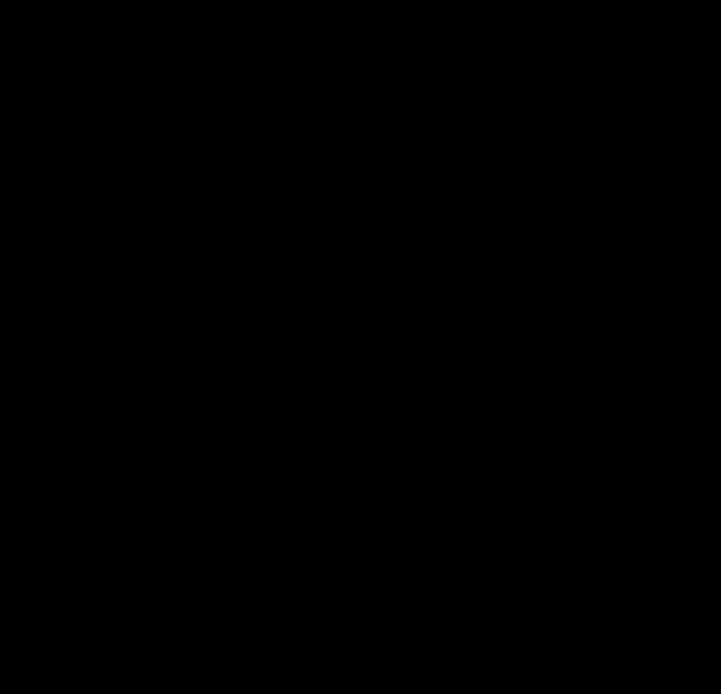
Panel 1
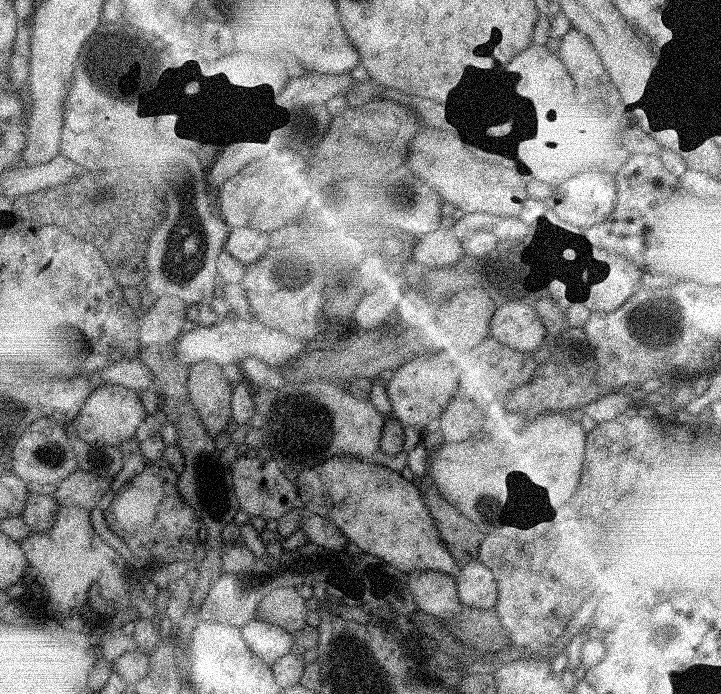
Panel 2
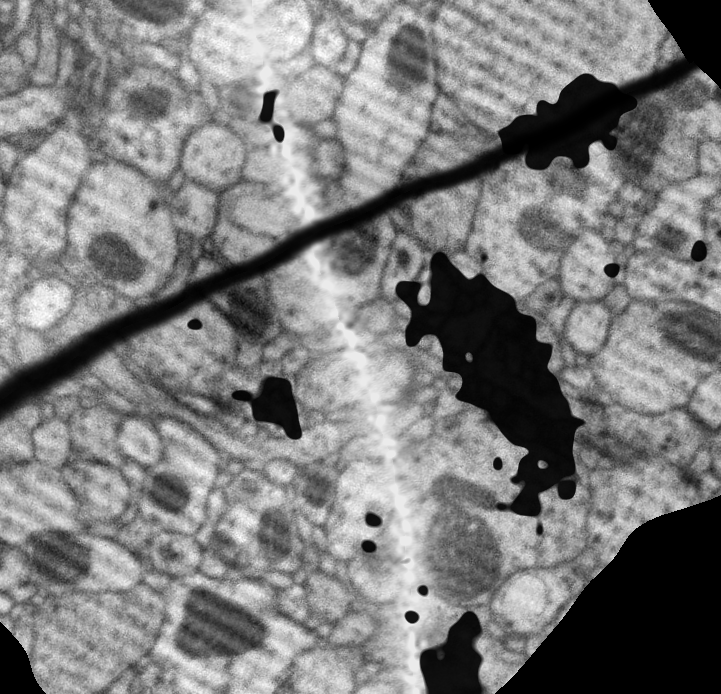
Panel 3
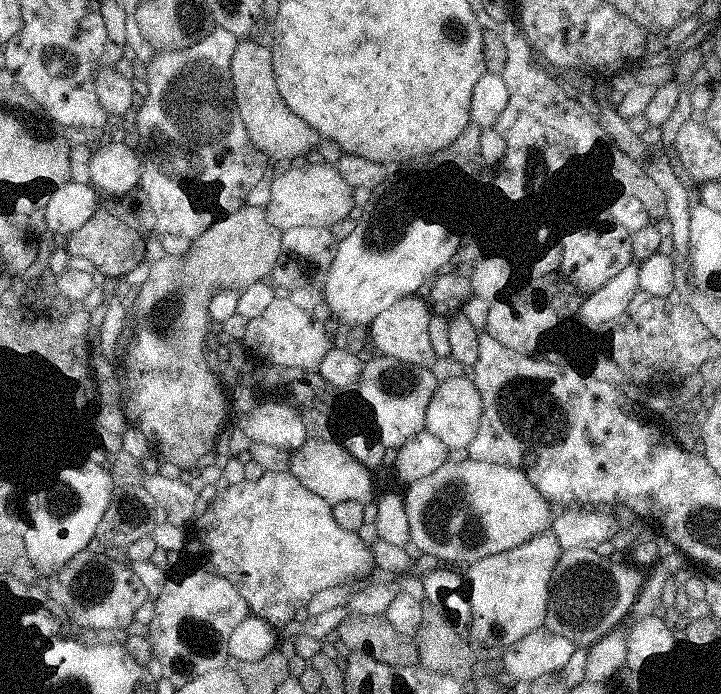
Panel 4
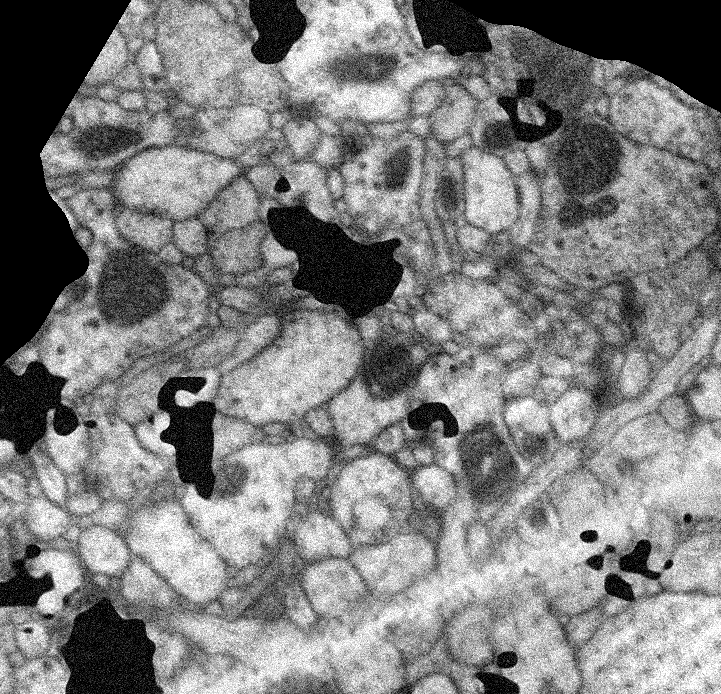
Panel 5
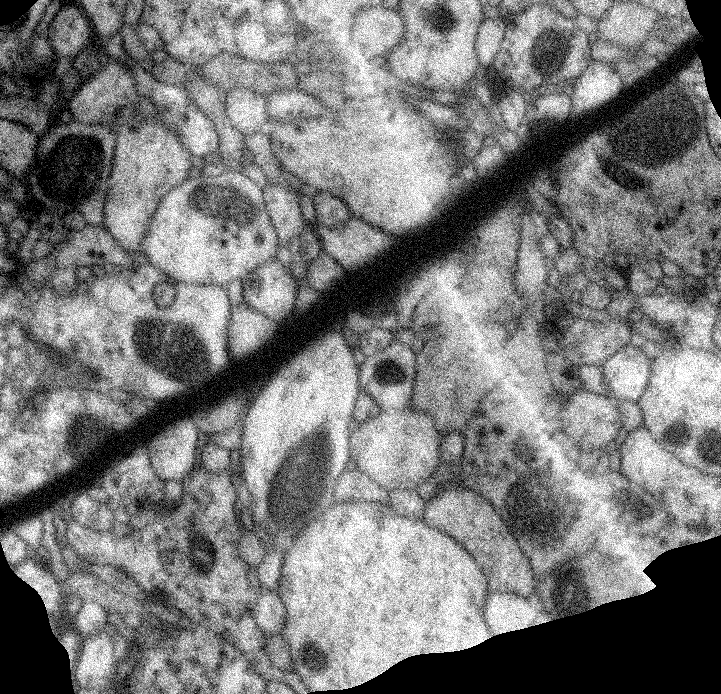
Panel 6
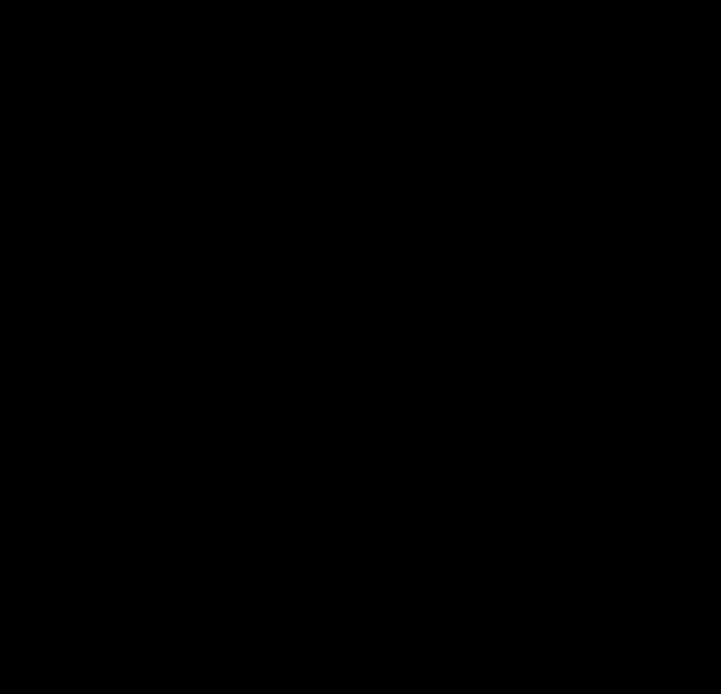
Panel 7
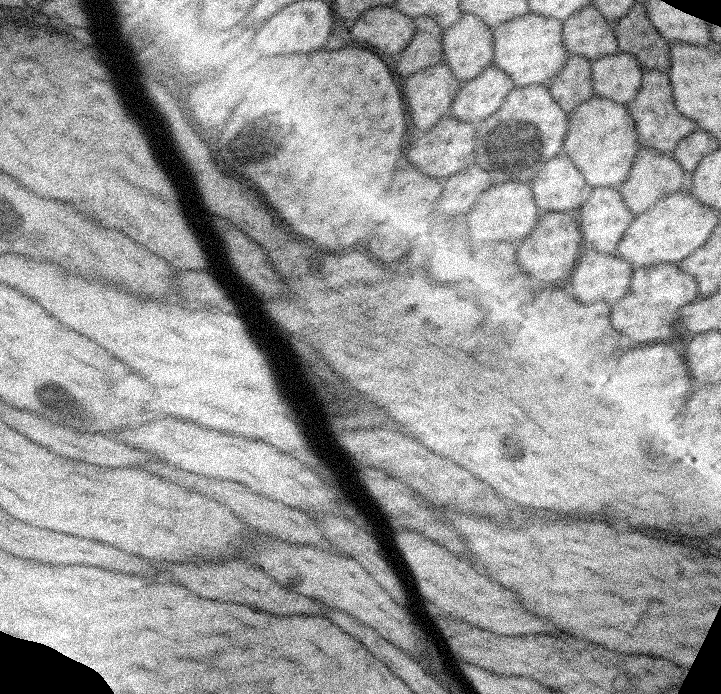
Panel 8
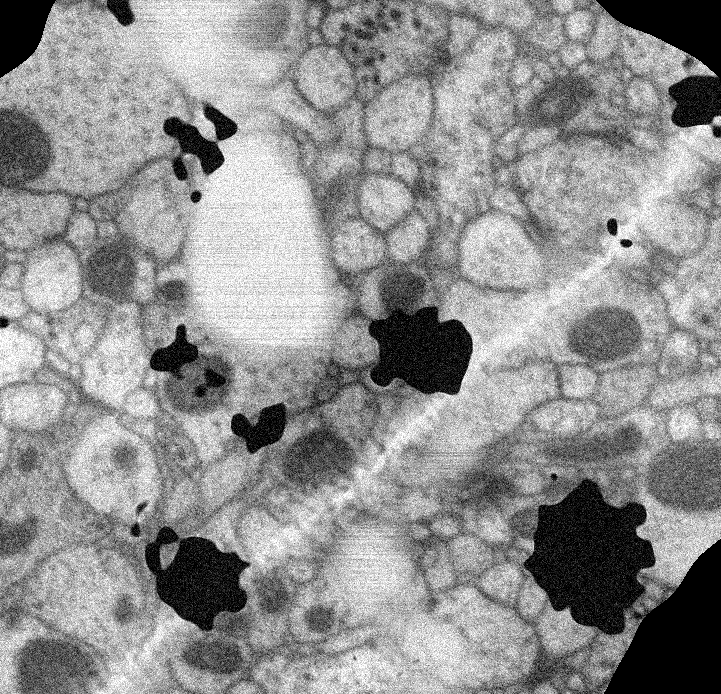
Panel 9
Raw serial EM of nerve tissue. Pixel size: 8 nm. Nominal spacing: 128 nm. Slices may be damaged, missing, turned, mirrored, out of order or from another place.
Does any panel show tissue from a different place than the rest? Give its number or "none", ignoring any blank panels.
8

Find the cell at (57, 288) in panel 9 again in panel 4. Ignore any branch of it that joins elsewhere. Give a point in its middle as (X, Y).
(112, 167)

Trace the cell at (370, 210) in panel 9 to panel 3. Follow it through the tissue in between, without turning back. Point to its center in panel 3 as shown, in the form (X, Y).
(212, 157)

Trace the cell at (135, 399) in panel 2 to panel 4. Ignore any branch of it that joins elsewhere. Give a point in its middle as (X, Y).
(73, 499)

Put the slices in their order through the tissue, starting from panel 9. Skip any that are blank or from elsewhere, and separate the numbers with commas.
9, 2, 5, 3, 6, 4

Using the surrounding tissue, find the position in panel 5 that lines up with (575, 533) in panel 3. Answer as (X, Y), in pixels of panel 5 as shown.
(695, 180)

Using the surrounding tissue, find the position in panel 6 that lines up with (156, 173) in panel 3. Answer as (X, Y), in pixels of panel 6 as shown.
(213, 298)

